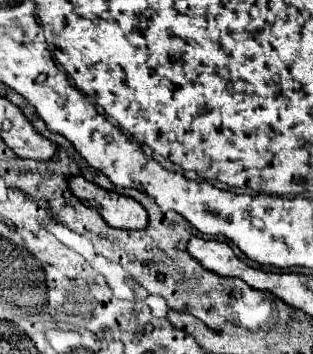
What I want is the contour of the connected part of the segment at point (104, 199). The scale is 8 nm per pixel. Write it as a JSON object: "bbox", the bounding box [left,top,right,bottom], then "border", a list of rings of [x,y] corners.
{"bbox":[69,177,149,231],"border":[[[71,177],[69,189],[85,205],[95,207],[101,213],[101,217],[115,229],[135,231],[135,229],[145,229],[149,225],[147,211],[143,209],[141,203],[137,203],[131,197],[107,191],[83,177]]]}

